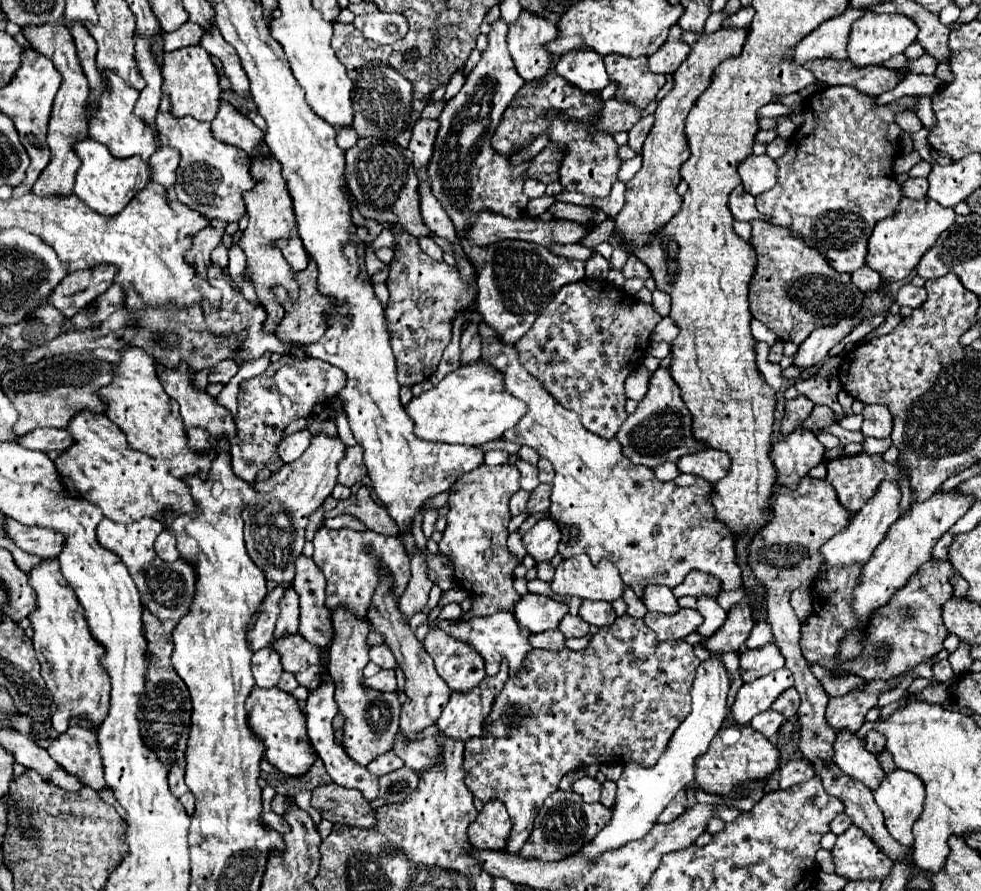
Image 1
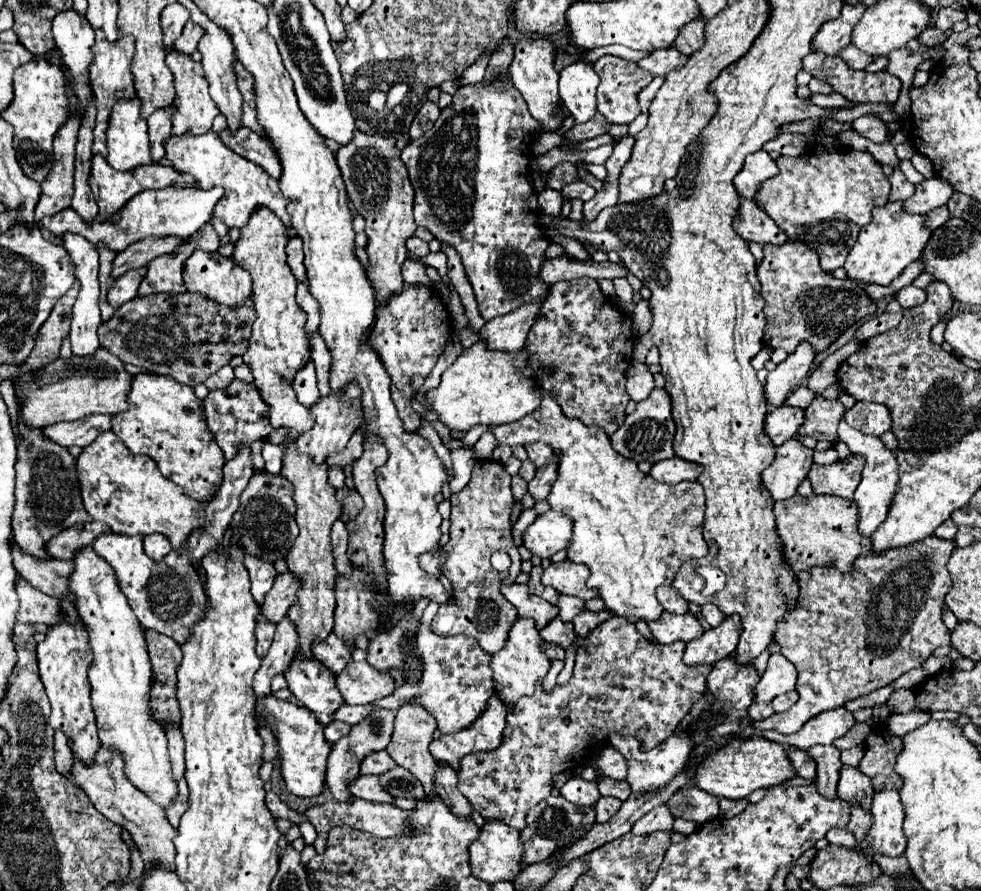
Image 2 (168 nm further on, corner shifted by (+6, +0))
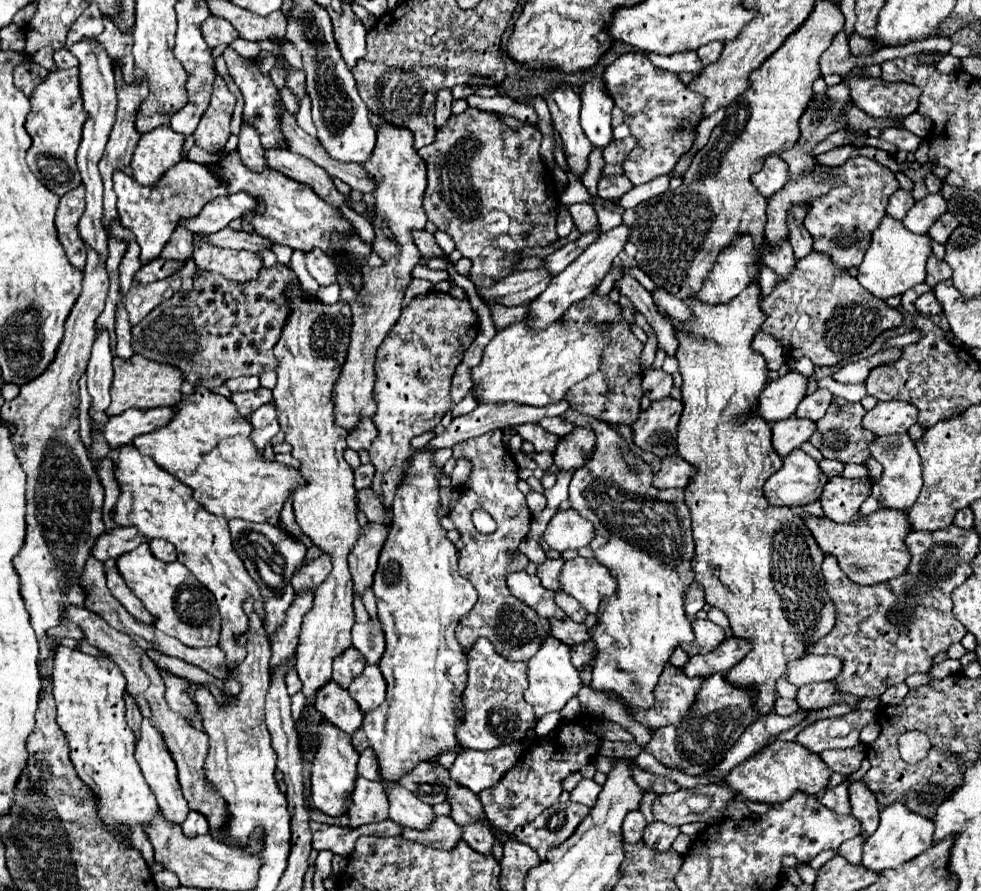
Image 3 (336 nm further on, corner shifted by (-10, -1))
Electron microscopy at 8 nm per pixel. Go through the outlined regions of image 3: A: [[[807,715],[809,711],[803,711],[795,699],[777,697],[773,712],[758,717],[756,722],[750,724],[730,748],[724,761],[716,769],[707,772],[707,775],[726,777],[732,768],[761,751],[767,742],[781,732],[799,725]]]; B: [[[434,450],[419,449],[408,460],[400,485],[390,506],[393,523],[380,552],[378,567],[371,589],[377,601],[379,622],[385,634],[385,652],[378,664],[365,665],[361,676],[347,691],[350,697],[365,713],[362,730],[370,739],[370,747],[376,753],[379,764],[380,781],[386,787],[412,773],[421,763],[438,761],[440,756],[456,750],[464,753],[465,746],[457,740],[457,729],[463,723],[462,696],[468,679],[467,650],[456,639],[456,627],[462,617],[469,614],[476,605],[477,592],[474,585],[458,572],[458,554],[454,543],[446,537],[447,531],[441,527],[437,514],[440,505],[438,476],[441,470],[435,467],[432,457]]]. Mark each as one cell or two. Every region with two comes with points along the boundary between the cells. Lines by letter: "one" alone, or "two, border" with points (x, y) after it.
A: two, border (802, 711), (799, 710), (790, 715), (773, 713)
B: two, border (377, 664), (386, 684), (385, 699), (380, 705), (365, 713)

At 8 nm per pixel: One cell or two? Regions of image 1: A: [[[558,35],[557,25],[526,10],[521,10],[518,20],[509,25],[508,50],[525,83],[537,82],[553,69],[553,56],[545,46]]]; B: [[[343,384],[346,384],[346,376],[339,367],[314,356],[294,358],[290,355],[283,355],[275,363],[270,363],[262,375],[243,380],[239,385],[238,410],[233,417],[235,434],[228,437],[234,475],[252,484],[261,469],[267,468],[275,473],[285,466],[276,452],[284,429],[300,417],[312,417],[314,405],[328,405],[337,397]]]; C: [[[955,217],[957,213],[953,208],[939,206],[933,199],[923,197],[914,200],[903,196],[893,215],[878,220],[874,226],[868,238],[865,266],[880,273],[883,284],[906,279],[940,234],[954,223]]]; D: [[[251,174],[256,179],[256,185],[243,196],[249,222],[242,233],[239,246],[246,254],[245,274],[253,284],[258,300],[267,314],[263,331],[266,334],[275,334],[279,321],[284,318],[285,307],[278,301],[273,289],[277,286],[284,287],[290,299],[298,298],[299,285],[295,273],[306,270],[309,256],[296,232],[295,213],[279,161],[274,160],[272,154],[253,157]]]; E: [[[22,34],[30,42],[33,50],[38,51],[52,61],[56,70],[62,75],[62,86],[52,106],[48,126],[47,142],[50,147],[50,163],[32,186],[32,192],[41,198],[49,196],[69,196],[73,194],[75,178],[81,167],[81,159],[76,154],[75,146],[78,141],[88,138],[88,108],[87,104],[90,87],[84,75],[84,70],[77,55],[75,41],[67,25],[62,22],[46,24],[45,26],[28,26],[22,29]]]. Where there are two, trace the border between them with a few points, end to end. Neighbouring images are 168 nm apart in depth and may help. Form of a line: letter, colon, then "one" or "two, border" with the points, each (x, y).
A: one
B: one
C: one
D: two, border (295, 231), (288, 238), (281, 238), (276, 243), (283, 257), (295, 272)
E: one

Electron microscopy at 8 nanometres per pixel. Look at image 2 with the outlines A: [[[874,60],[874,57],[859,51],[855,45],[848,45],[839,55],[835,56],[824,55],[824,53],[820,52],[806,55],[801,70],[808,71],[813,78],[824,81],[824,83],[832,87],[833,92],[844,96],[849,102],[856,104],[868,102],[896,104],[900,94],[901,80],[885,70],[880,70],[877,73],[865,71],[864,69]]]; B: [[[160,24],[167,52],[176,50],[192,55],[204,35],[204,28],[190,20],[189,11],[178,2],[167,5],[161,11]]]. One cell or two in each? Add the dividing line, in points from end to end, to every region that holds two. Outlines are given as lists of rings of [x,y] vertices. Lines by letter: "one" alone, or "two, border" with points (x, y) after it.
A: two, border (838, 56), (849, 67), (863, 70)
B: two, border (189, 19), (184, 24), (179, 36), (172, 43), (173, 49)

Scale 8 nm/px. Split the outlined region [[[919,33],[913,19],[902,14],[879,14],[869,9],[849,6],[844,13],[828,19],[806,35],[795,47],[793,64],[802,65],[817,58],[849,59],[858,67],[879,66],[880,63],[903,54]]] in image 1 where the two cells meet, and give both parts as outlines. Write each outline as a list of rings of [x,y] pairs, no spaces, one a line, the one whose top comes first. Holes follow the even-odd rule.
[[[849,6],[844,13],[828,19],[806,35],[795,47],[793,64],[802,65],[817,58],[848,59],[848,41],[852,24],[867,10]]]
[[[867,9],[867,13],[852,24],[848,41],[848,59],[858,67],[879,66],[880,63],[903,54],[914,43],[919,33],[913,19],[902,14],[879,14]]]

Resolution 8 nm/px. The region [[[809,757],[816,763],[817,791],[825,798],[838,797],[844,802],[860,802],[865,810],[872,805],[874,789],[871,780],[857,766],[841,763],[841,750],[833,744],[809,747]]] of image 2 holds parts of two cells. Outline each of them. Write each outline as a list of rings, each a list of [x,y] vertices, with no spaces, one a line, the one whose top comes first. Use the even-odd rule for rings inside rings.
[[[833,744],[809,747],[809,757],[816,763],[817,774],[815,781],[817,791],[825,798],[837,797],[837,785],[840,777],[841,750]]]
[[[843,765],[837,785],[837,797],[844,802],[860,802],[865,810],[872,805],[874,789],[871,780],[857,766]]]

